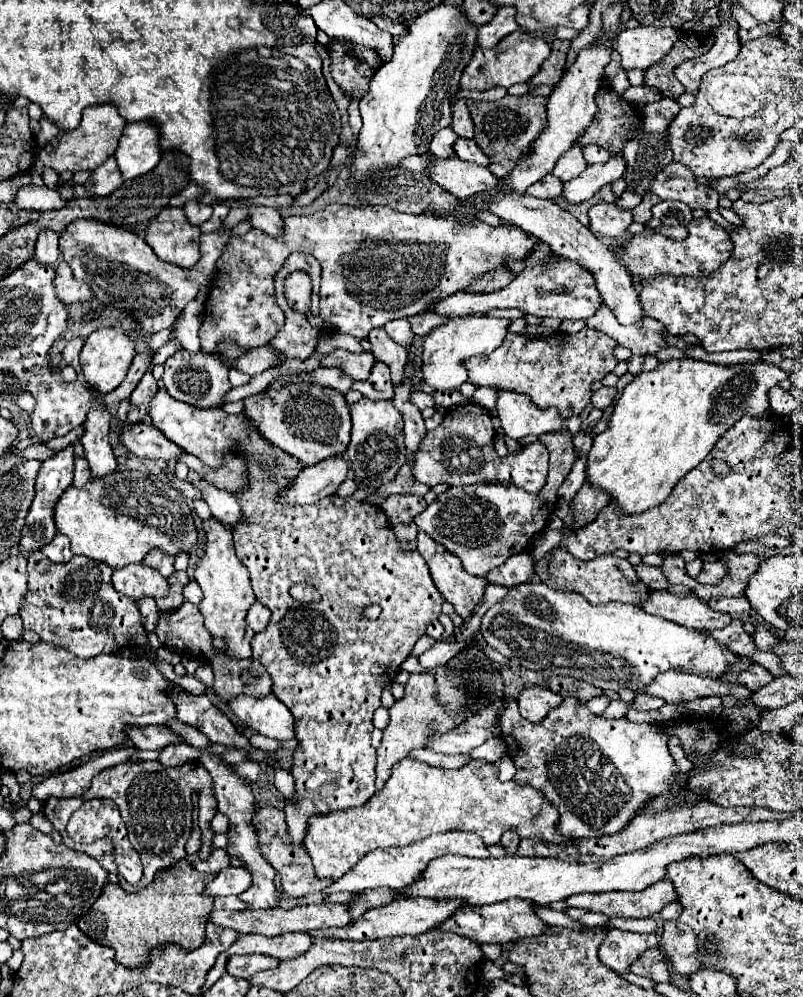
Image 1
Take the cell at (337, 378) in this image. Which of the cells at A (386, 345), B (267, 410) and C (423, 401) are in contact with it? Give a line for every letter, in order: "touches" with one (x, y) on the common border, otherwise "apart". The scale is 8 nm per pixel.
A: apart
B: touches (323, 385)
C: apart

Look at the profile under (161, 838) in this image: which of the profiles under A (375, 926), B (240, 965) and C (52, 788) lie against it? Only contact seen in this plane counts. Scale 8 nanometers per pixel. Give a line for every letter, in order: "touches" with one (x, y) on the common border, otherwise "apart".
A: apart
B: apart
C: touches (88, 787)

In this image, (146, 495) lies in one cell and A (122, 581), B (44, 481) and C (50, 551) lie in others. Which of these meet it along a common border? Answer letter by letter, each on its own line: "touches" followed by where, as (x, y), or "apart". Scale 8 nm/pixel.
A: touches (127, 564)
B: touches (55, 506)
C: touches (68, 540)

